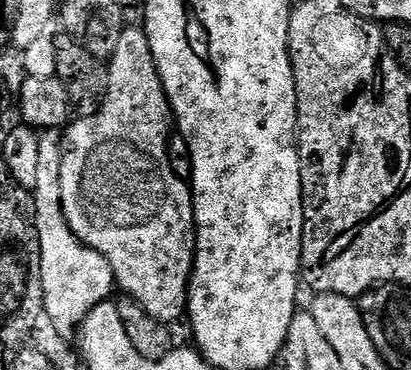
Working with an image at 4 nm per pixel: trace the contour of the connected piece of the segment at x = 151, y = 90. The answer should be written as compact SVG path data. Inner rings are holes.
M124 27L121 38L117 41L117 50L113 50L107 64L107 73L109 74L109 87L102 104L96 111L79 118L83 120L77 121L76 119L66 129L66 132L68 131L67 140L65 139L65 151L61 162L61 202L65 210L65 218L69 222L69 230L77 234L82 244L97 250L97 254L107 259L115 275L118 291L120 293L123 291L124 297L136 300L153 318L171 326L174 325L174 320L184 319L187 316L187 292L191 288L191 272L195 269L195 201L191 198L190 183L177 178L177 174L173 174L173 166L169 166L167 141L173 135L173 113L163 89L161 74L157 70L157 62L153 58L153 50L149 46L149 38L142 27Z

